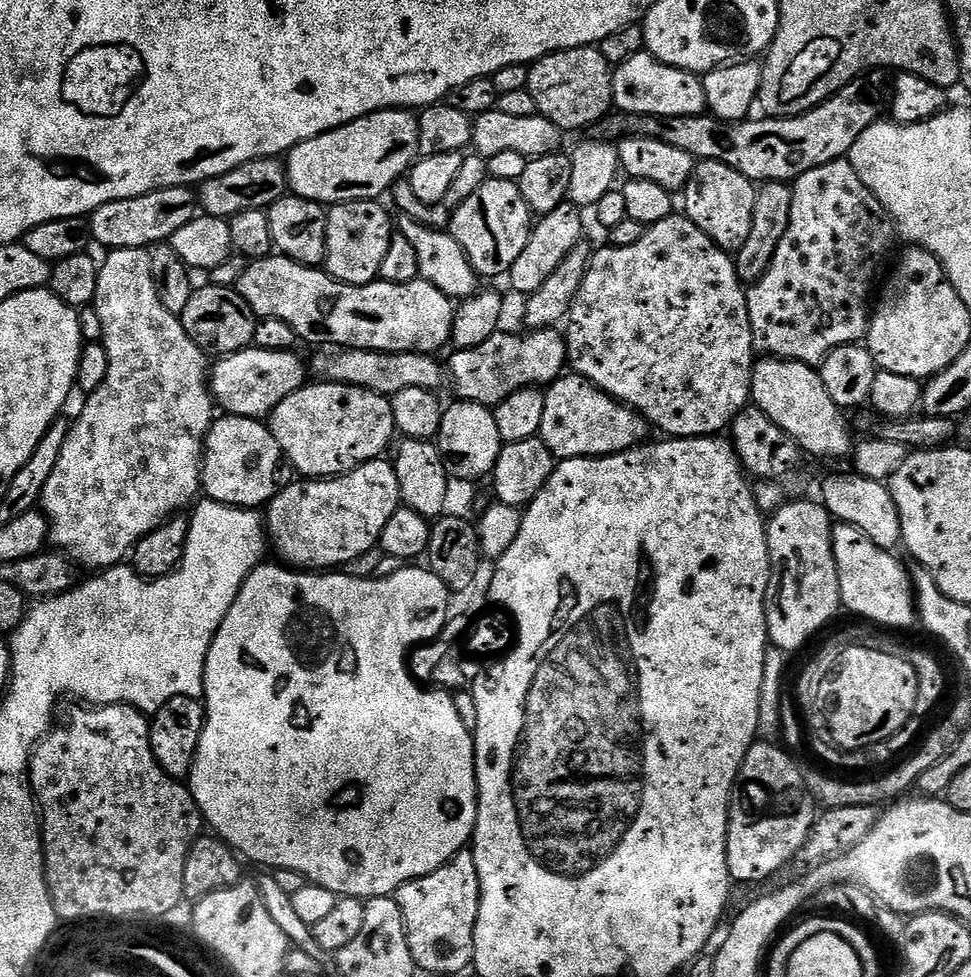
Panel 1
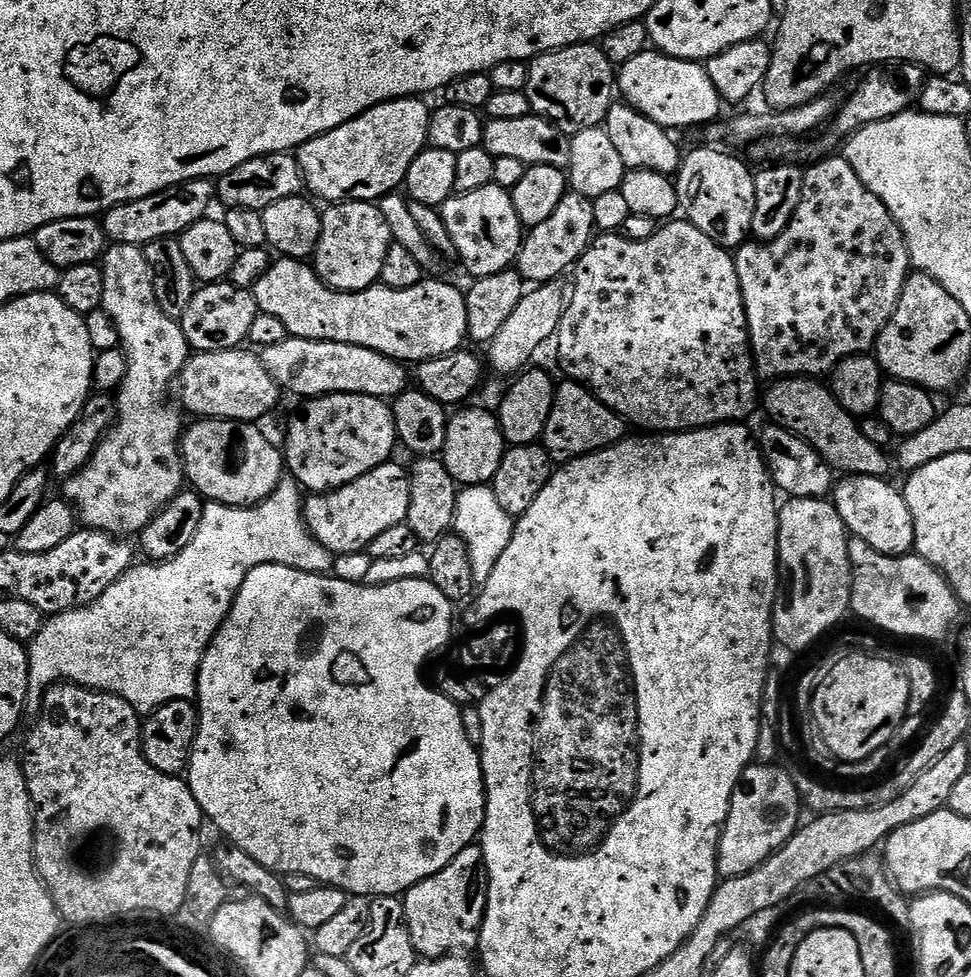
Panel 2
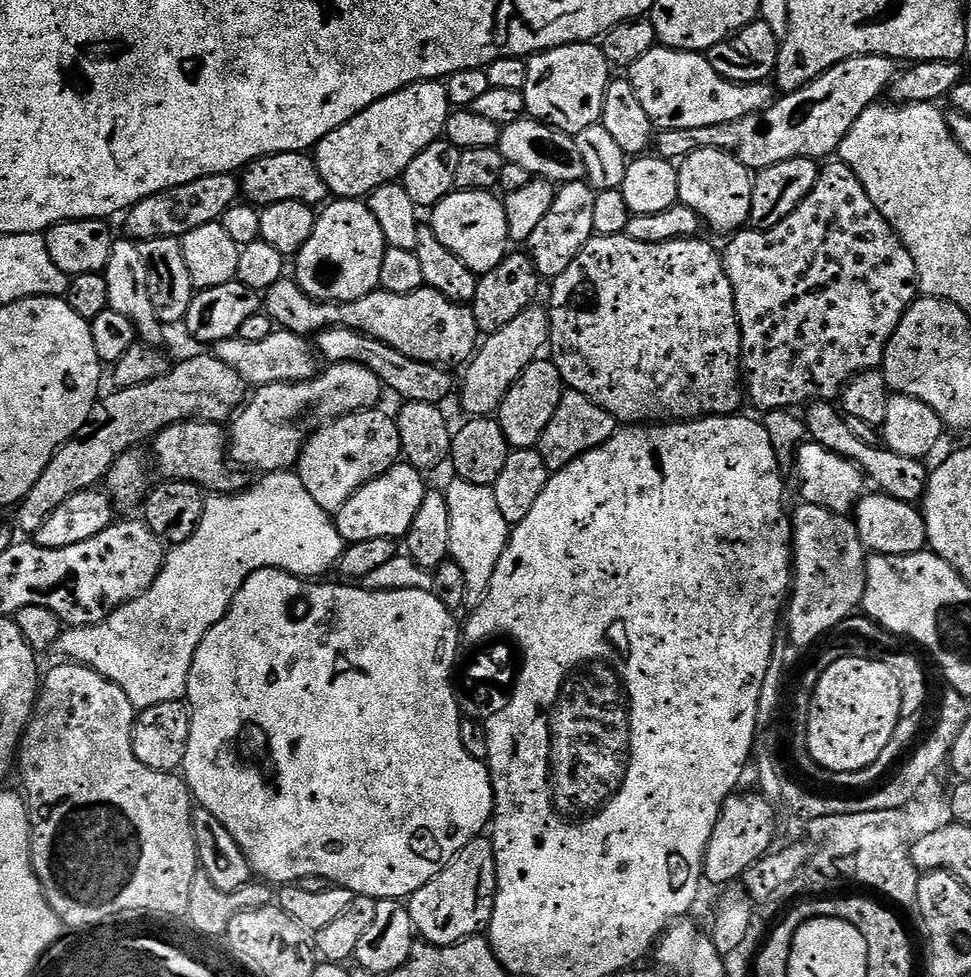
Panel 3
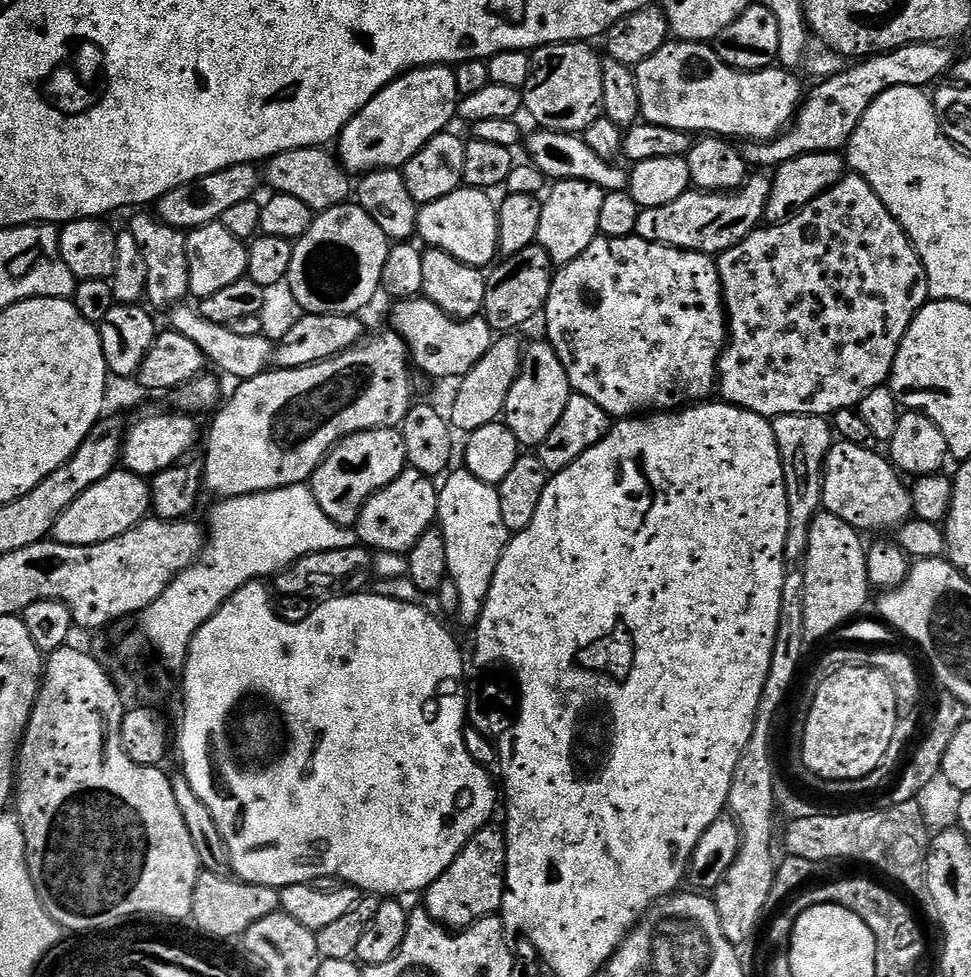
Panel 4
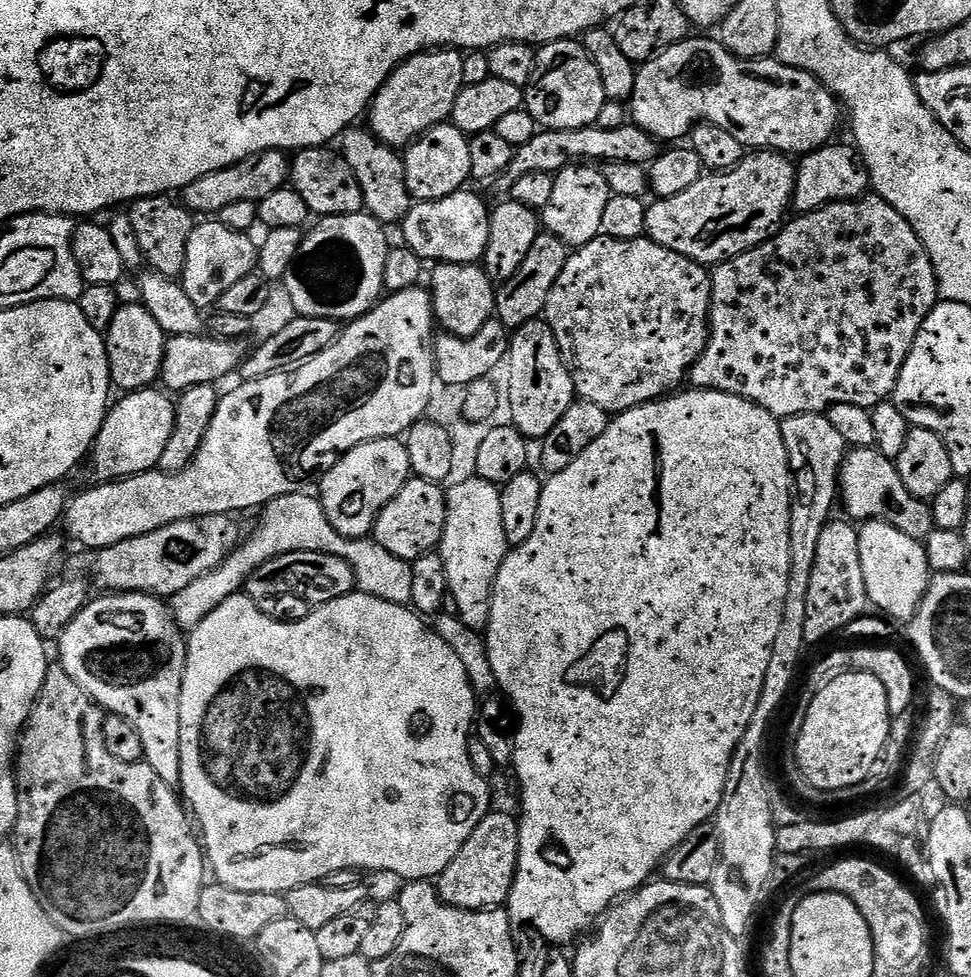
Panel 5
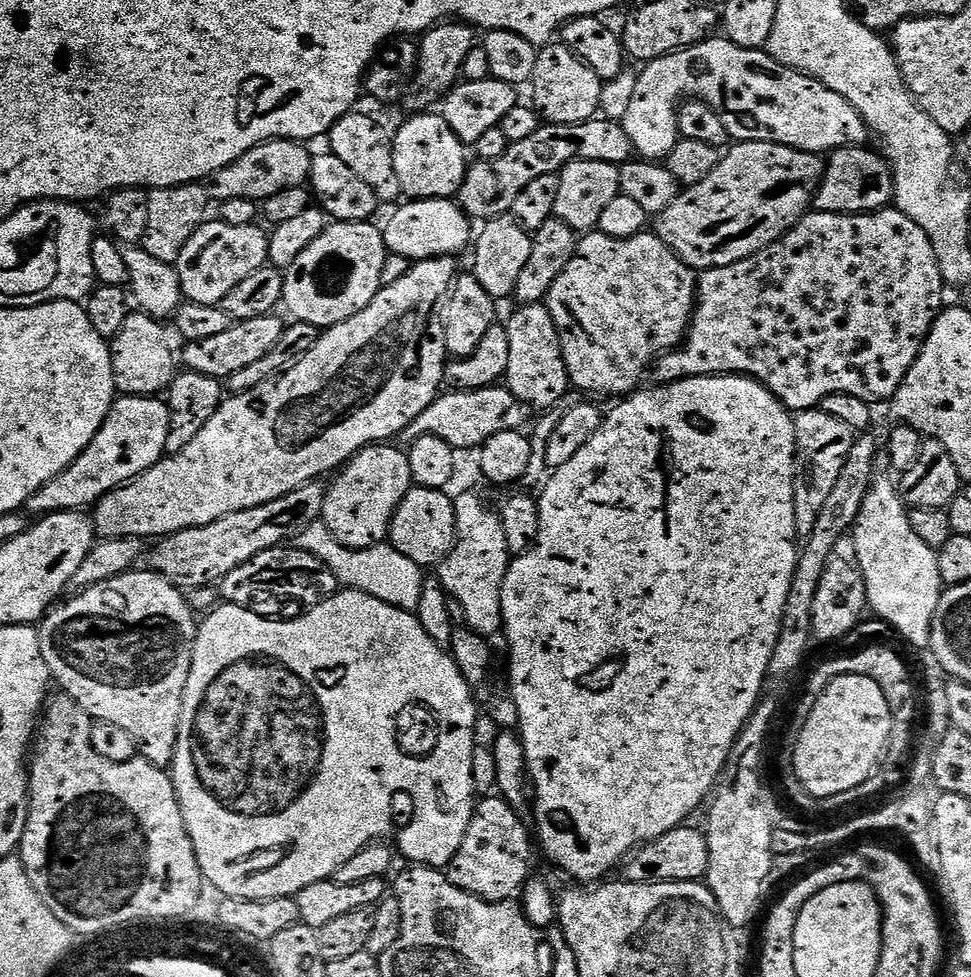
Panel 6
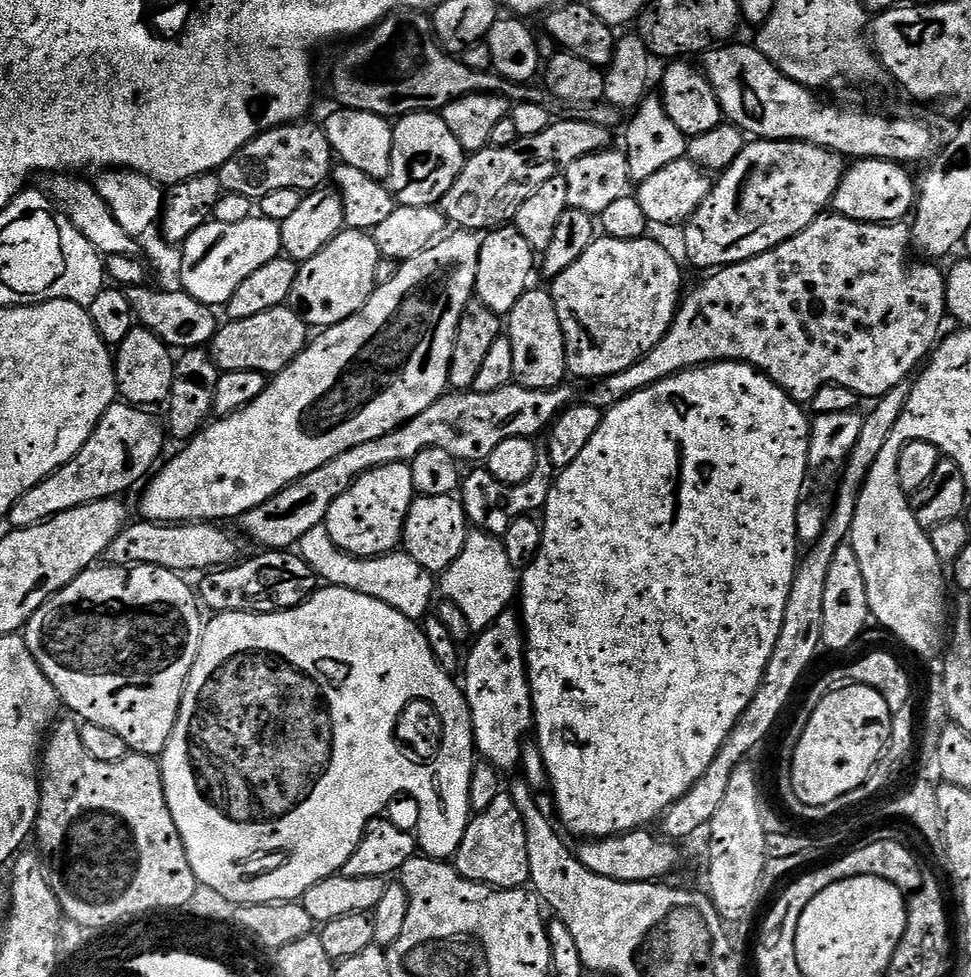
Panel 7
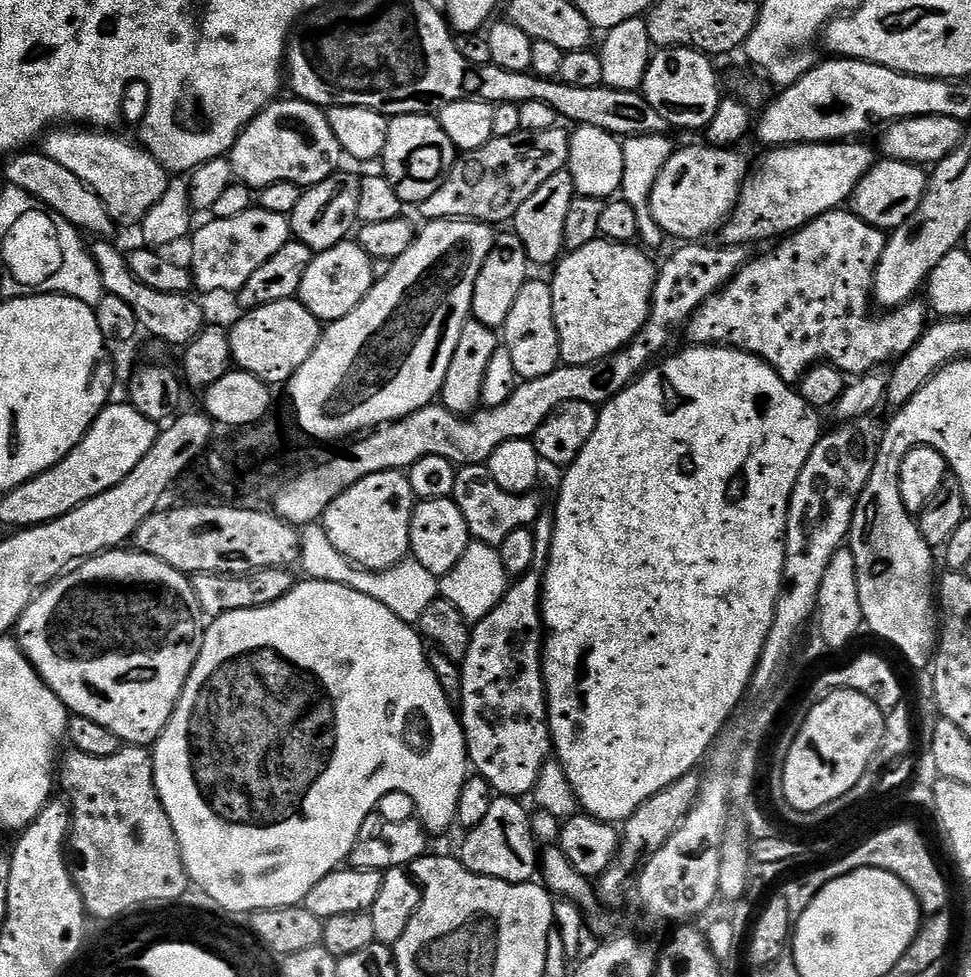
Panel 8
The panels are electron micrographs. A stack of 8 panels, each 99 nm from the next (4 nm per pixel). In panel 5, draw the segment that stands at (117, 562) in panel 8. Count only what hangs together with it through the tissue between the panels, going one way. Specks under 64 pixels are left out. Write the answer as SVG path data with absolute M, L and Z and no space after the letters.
M148 592L100 594L97 600L96 597L89 599L87 606L80 611L74 618L74 622L61 634L58 647L60 647L59 667L64 668L90 694L92 700L96 701L104 709L105 713L114 716L125 716L132 723L134 728L138 730L138 736L142 738L144 746L143 763L149 764L154 770L154 774L158 774L158 778L162 778L162 782L166 782L171 788L179 789L180 779L182 778L182 718L180 717L180 699L182 698L182 682L184 681L186 662L188 661L188 641L185 629L177 624L176 617L172 615L171 607L161 597L151 596Z

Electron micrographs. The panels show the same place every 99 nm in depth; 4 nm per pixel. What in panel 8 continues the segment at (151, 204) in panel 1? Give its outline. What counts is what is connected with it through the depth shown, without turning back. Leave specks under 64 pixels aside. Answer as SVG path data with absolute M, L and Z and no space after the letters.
M299 98L284 99L269 103L234 142L230 153L232 174L247 188L259 190L274 186L274 182L290 182L307 190L336 175L341 167L342 149L334 130L330 130L327 111Z

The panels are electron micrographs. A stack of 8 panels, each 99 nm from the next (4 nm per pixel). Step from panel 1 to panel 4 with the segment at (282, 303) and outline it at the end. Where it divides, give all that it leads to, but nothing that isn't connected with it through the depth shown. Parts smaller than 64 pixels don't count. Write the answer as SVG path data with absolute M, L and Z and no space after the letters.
M417 298L401 300L393 303L391 331L398 333L407 344L410 360L428 376L436 380L452 380L466 375L471 368L490 350L494 333L490 325L484 321L483 315L469 320L456 320L446 315L434 302Z

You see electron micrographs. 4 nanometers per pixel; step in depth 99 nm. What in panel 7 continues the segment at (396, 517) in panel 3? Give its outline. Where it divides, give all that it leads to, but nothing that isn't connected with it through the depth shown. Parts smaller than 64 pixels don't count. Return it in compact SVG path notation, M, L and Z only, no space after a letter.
M455 495L421 496L412 501L404 523L403 551L427 572L442 574L462 554L462 546L470 531L470 523L461 501Z

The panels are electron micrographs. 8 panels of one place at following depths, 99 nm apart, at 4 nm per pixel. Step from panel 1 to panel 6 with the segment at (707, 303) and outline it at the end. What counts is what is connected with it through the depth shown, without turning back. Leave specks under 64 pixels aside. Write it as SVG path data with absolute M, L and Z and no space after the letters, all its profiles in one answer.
M593 230L579 237L576 245L574 258L570 258L570 266L558 274L558 282L550 286L546 307L550 318L554 318L554 326L558 330L560 339L560 349L566 362L568 378L573 389L579 390L585 394L593 392L596 396L616 396L615 398L624 398L637 391L641 387L640 379L649 375L650 369L665 352L671 352L674 348L679 348L684 342L684 337L688 334L688 328L692 325L692 313L696 311L696 290L698 287L698 276L693 269L689 268L651 231L645 230L638 233L634 238L619 240L610 238L598 230Z

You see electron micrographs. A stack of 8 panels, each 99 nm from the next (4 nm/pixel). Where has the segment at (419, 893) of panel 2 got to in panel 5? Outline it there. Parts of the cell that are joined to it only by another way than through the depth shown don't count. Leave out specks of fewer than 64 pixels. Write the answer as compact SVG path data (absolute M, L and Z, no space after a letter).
M489 811L488 815L474 826L474 834L466 838L462 850L442 870L435 881L438 894L450 906L471 912L500 910L508 903L508 895L516 877L518 866L518 838L520 822L508 812Z

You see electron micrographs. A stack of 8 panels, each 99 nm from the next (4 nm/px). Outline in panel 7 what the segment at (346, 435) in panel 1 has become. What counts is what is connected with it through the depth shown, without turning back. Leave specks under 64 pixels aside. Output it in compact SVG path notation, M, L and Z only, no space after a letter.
M408 464L378 466L364 472L338 498L326 514L322 527L343 552L352 556L384 556L401 547L404 538L404 523L412 501L417 495Z

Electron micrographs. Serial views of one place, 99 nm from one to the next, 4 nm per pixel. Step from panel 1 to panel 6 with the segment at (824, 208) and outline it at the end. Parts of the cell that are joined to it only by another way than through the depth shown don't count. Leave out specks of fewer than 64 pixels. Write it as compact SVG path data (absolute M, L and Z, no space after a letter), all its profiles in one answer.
M895 206L879 208L877 212L861 212L849 214L846 212L809 211L780 240L775 240L766 246L756 256L746 258L742 262L734 262L730 266L710 268L701 271L698 276L696 290L696 311L692 313L692 325L679 348L665 352L650 369L650 380L653 385L673 384L686 378L699 376L748 376L757 380L774 398L778 398L785 408L793 414L819 409L820 403L830 394L854 394L854 398L862 398L868 404L879 405L879 400L891 401L892 395L902 386L910 366L918 358L922 346L926 342L928 332L945 307L944 291L946 285L942 278L942 270L938 266L938 258L934 254L934 246L918 226L906 214L902 214Z

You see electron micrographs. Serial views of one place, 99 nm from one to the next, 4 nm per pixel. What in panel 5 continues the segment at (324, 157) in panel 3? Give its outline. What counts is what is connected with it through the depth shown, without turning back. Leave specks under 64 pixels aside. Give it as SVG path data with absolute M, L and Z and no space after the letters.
M437 48L419 52L398 64L372 99L366 116L367 127L389 148L404 150L434 126L445 123L452 115L458 94L464 89L463 61L457 49Z

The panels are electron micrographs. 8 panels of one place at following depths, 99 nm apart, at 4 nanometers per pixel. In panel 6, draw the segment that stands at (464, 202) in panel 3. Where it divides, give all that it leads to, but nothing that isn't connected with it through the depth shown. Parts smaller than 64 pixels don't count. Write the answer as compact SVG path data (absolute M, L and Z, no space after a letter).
M455 199L447 200L408 200L401 203L396 213L388 220L388 225L383 225L384 246L391 254L402 254L410 262L419 262L421 260L434 260L438 256L455 257L456 252L460 252L464 247L471 245L474 240L473 221L460 208Z

